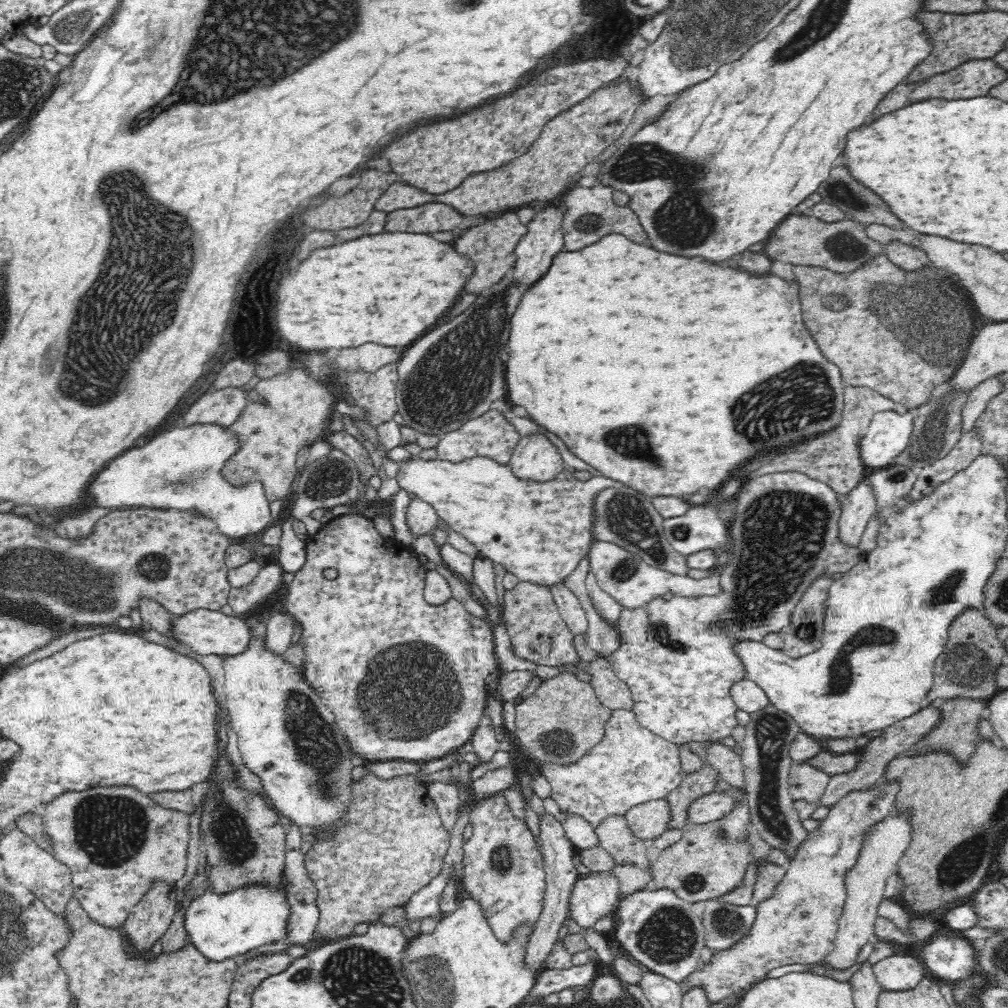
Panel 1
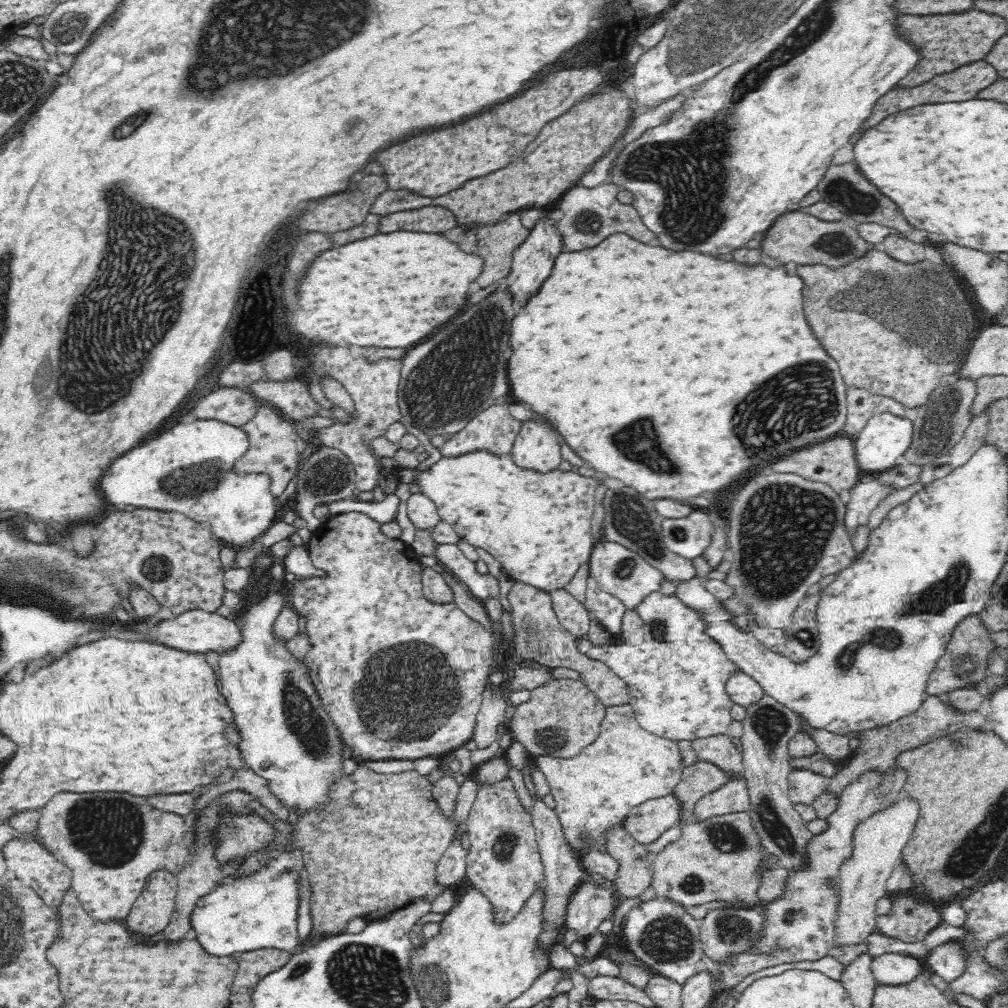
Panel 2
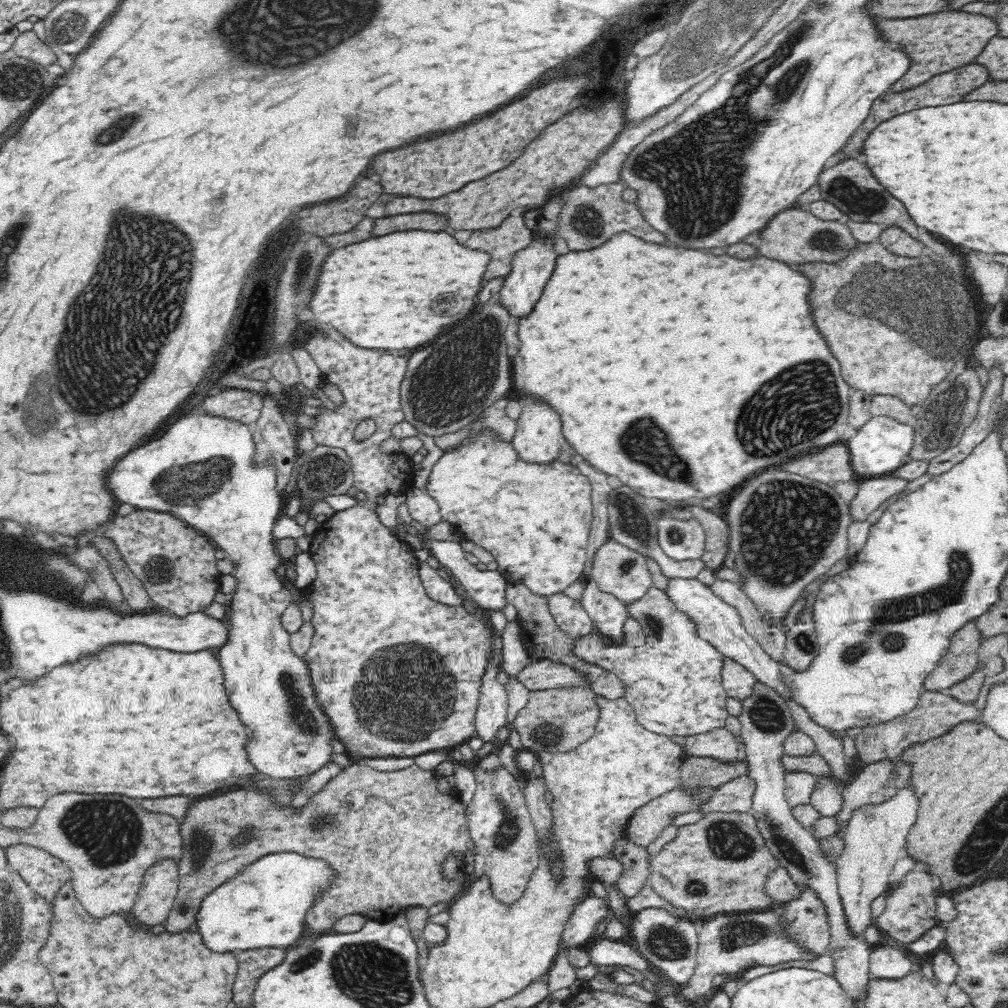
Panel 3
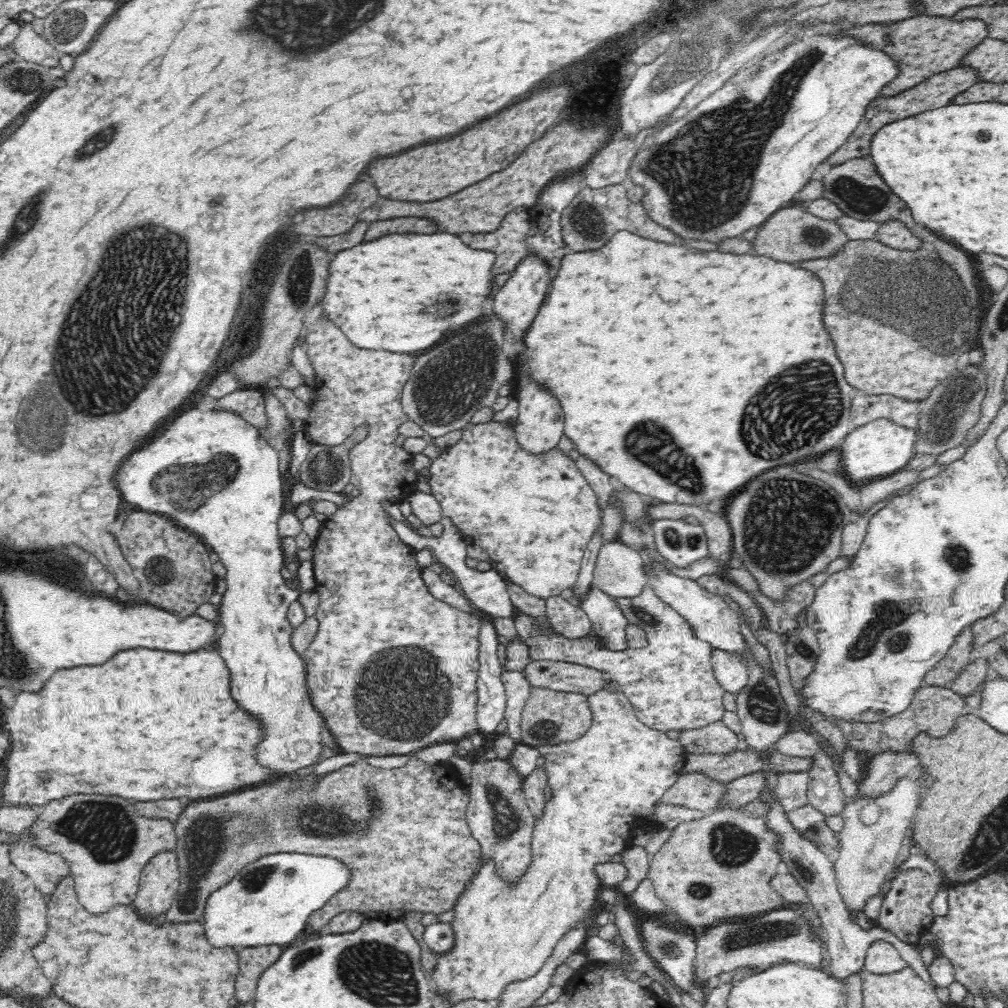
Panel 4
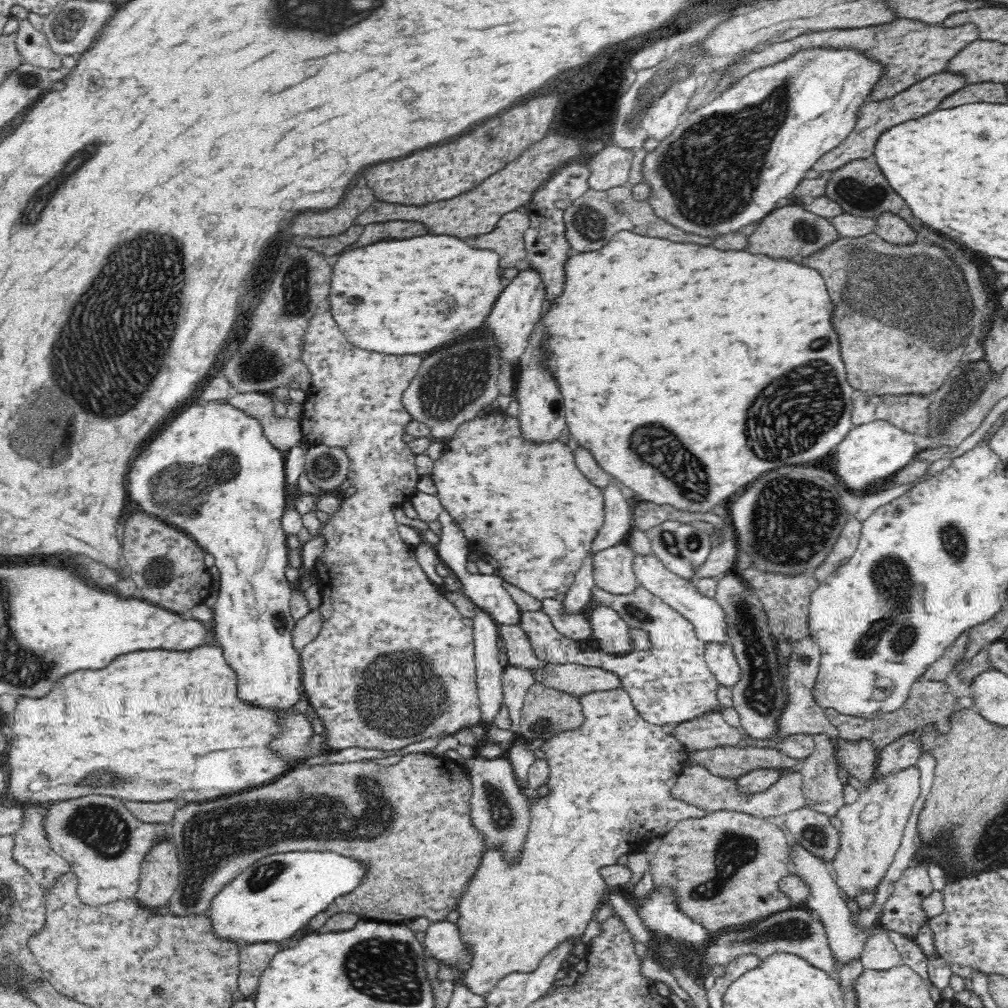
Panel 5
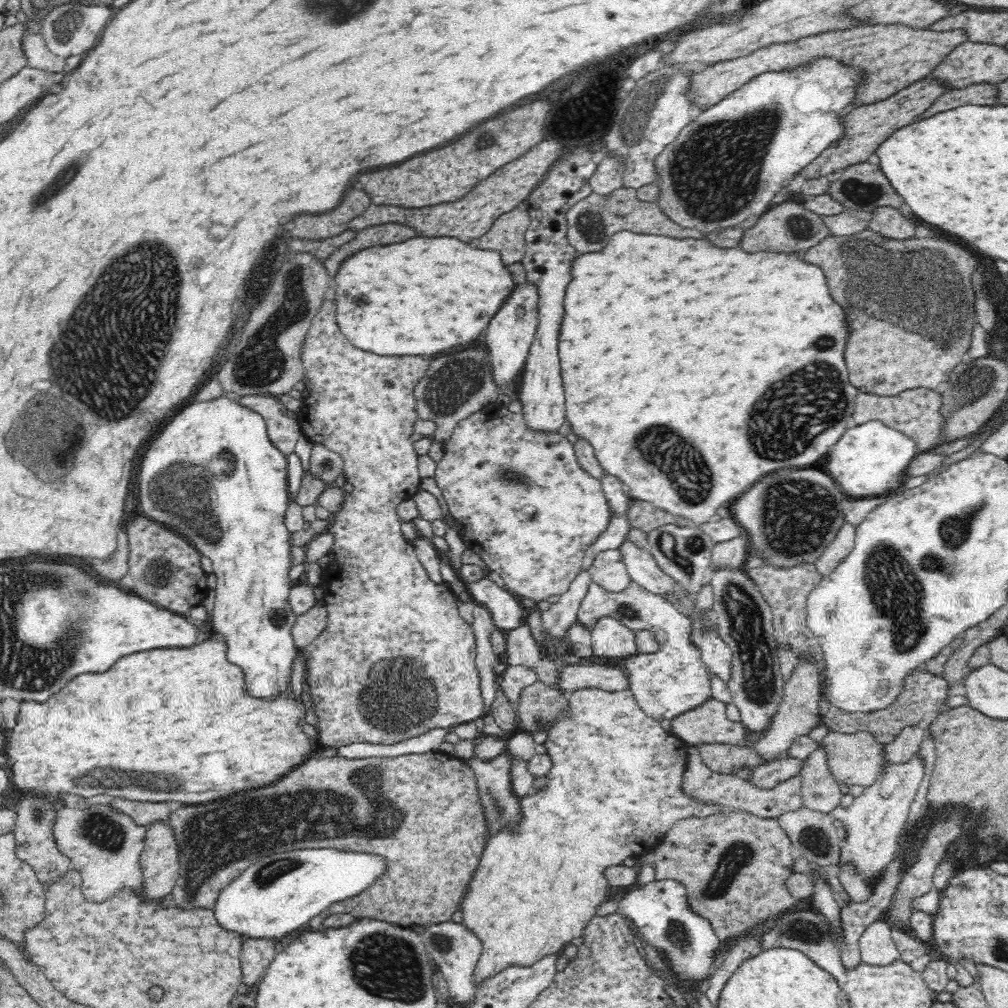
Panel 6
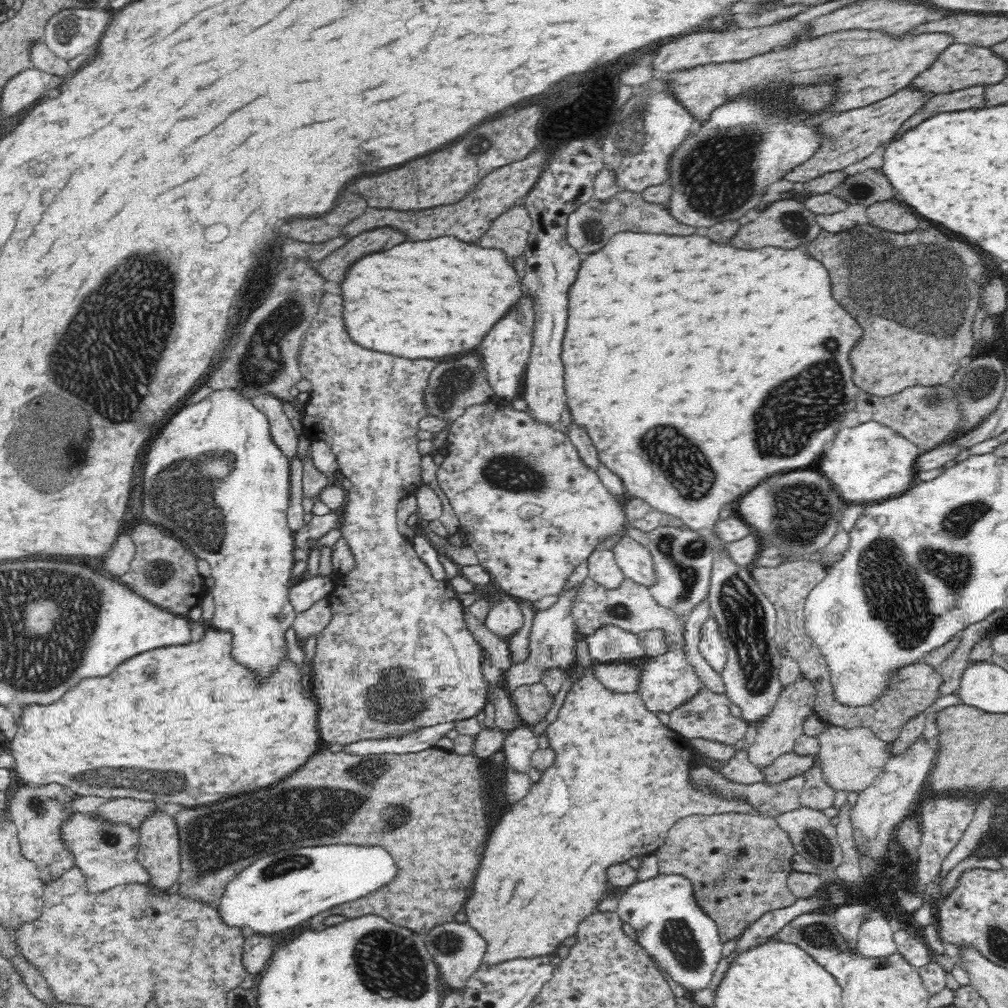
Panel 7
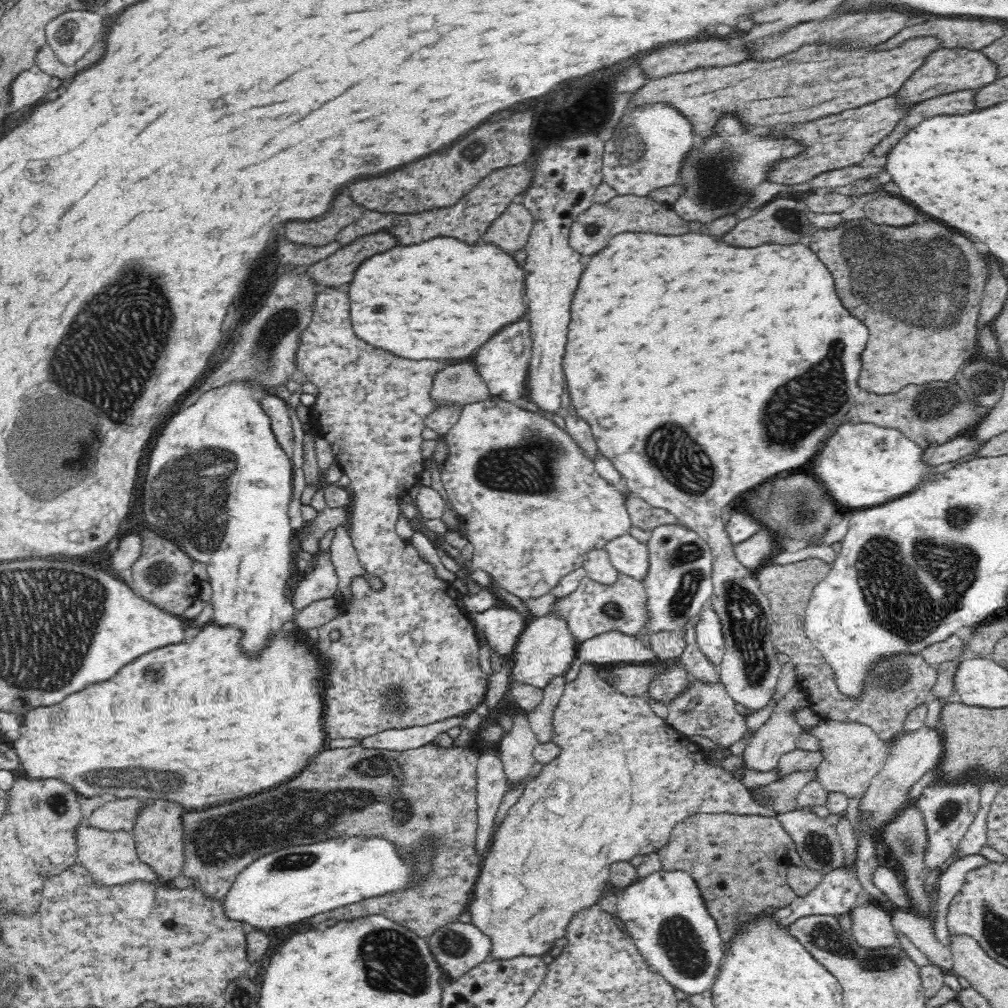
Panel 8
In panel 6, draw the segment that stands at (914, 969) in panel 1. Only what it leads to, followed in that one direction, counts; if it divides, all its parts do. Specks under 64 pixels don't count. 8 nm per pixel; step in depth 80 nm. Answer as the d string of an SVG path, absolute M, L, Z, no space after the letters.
M886 919L868 924L859 938L861 960L872 965L885 965L900 958L894 932L895 928Z

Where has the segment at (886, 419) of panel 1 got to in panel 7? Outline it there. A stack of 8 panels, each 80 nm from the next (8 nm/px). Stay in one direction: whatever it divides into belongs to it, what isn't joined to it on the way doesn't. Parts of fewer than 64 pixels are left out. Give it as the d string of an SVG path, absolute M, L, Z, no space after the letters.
M870 421L860 423L857 427L846 427L832 440L832 446L826 448L826 452L818 460L818 474L822 474L832 488L840 494L840 498L848 504L868 504L868 502L884 502L890 498L898 497L910 490L916 484L917 473L916 462L919 460L920 452L917 446L899 432L888 428L878 422Z

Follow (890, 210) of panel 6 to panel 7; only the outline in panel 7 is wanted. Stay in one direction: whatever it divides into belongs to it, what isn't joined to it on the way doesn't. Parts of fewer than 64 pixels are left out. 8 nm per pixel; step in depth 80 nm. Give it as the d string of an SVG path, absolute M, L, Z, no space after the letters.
M896 200L873 202L865 209L869 222L881 229L905 233L918 226L916 214L912 214Z

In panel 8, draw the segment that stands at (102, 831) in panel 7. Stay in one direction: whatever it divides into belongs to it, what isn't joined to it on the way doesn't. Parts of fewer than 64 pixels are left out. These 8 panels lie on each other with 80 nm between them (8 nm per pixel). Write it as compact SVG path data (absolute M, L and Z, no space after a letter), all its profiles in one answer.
M80 825L76 830L77 862L88 868L95 876L95 880L100 880L108 886L124 883L163 883L161 876L157 874L155 868L140 860L132 832L104 832L89 826Z

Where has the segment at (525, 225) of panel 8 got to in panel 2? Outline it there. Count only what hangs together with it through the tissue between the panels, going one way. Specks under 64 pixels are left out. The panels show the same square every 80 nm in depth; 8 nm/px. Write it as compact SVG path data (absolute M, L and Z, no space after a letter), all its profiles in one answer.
M514 212L494 226L476 226L469 230L466 242L460 244L460 246L464 246L464 250L476 250L476 254L484 256L486 262L484 264L484 274L480 274L476 284L480 284L484 288L488 284L504 281L511 272L513 254L530 236L530 229L522 225L519 213Z

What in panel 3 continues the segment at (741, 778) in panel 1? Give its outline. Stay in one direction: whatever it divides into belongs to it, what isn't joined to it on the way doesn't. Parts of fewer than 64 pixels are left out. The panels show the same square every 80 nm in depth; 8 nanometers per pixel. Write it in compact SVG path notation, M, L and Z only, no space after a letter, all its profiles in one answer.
M725 727L683 737L683 750L686 754L716 758L722 762L736 762L744 756L744 752L738 752L738 742L734 734L728 732Z

